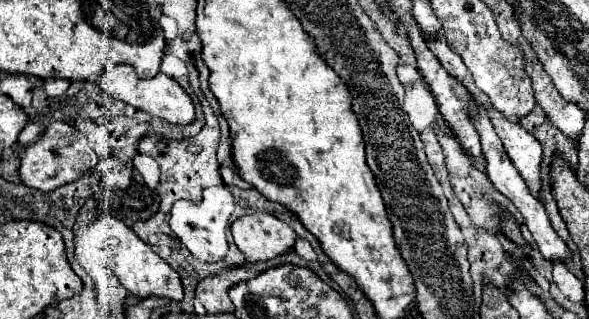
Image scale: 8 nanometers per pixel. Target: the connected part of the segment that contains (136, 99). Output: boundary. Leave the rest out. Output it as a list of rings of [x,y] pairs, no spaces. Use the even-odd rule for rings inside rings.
[[[110,65],[100,75],[100,89],[110,97],[126,105],[132,105],[138,111],[144,111],[152,117],[164,119],[172,125],[188,125],[194,121],[194,105],[188,93],[168,75],[158,73],[152,79],[136,79],[136,73],[128,65]]]

